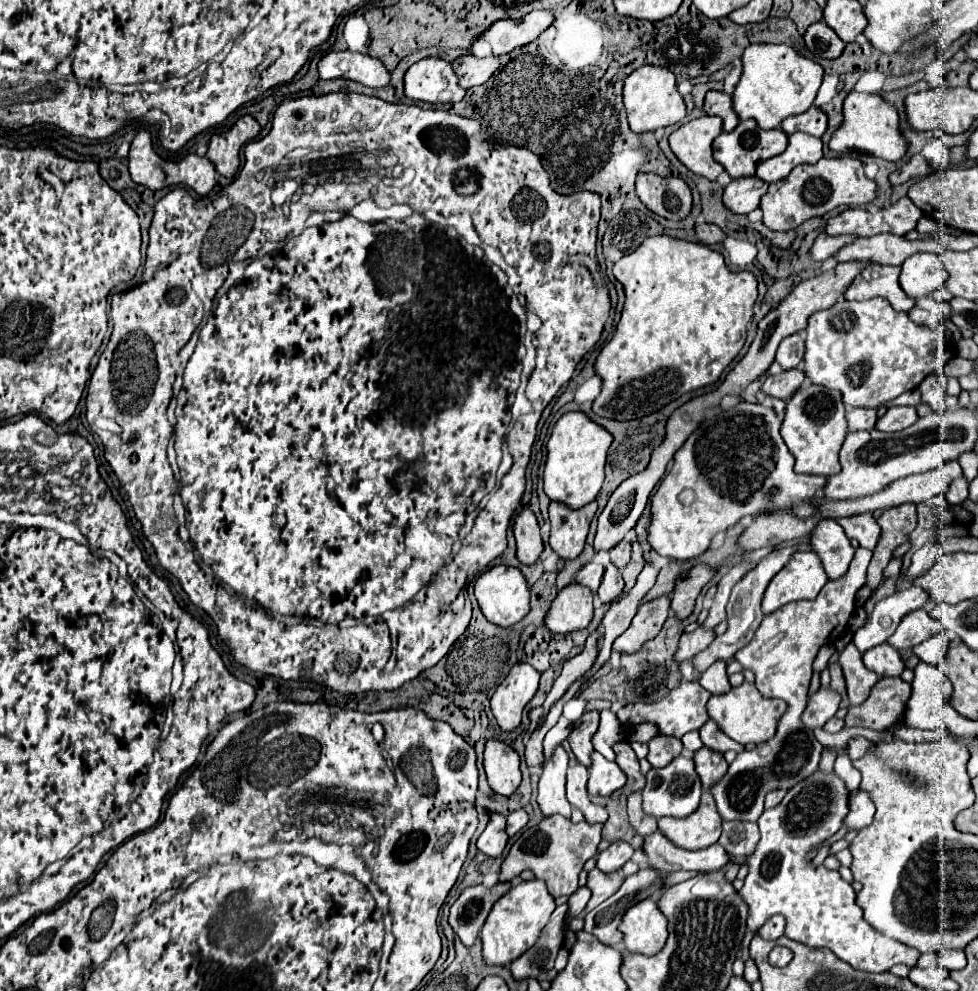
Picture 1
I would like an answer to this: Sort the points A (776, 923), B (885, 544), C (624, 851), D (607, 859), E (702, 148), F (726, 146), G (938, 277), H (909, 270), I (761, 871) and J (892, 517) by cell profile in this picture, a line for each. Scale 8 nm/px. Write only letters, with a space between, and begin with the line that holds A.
A
B J
C D
E
F
G H
I

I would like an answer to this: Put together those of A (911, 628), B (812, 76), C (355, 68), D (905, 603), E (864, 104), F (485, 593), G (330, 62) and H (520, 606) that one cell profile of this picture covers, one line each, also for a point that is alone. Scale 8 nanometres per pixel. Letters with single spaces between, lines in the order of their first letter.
A
B
C G
D
E
F H

